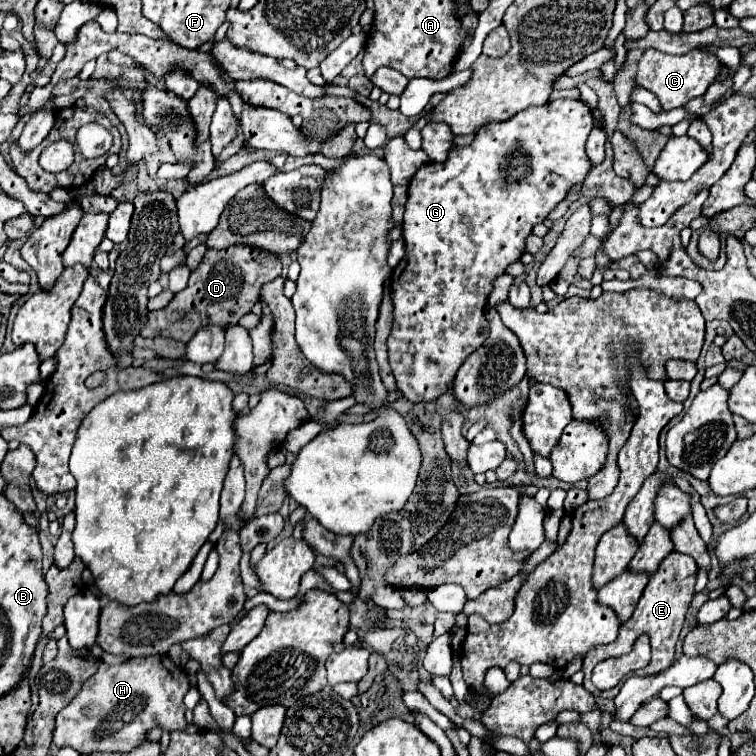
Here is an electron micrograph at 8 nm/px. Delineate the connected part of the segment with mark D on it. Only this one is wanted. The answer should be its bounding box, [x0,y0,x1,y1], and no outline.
[142,245,282,343]

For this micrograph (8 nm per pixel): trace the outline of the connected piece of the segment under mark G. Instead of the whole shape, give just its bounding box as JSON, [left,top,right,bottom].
[388,99,594,403]

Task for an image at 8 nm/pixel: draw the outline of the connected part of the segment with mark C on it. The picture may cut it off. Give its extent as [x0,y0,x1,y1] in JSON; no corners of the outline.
[636,49,720,111]

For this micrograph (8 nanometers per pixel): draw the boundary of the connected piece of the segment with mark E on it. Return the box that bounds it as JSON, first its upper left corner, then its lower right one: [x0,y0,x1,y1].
[582,551,698,699]

